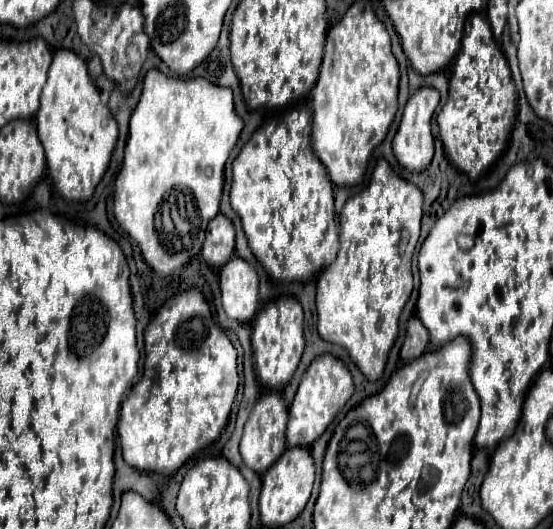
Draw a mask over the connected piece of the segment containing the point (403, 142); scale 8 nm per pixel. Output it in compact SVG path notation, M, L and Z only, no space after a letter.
M422 87L418 89L416 93L410 95L408 103L406 103L406 109L404 109L404 115L402 115L402 121L400 121L400 127L394 135L394 141L392 141L392 149L394 149L394 155L398 159L398 163L406 169L406 171L424 171L432 157L434 157L434 139L432 139L432 129L430 129L430 123L432 123L432 115L436 111L440 103L440 93L432 87Z

